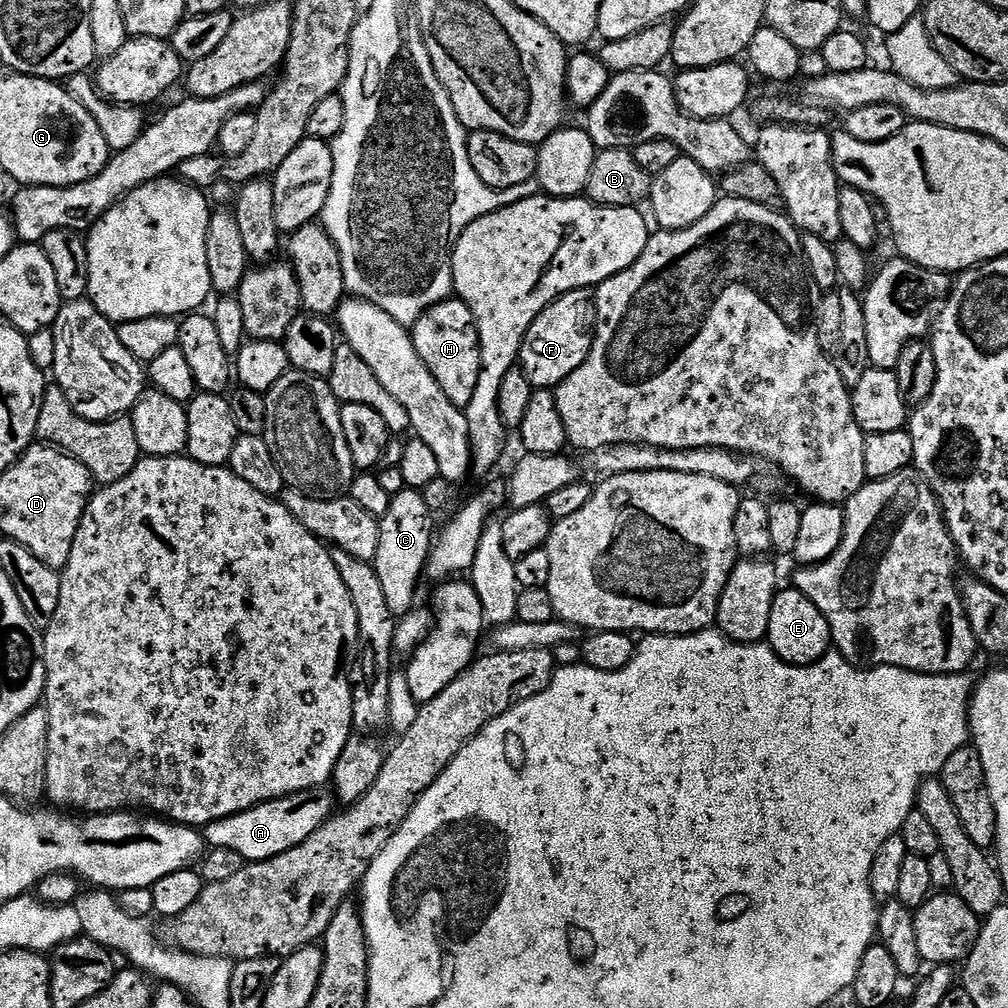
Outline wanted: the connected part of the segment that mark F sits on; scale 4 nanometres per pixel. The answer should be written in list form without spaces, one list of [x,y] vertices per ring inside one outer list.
[[[587,288],[559,296],[553,304],[546,306],[546,310],[542,310],[542,314],[538,314],[538,318],[534,318],[524,335],[518,361],[533,389],[555,389],[567,376],[574,374],[582,362],[586,362],[592,349],[593,320],[594,296]]]

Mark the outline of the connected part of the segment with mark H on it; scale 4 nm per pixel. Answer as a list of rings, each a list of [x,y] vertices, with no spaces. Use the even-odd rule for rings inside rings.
[[[449,298],[440,304],[436,304],[428,312],[423,312],[420,319],[411,325],[410,335],[418,354],[424,365],[434,374],[438,386],[462,410],[467,409],[470,398],[474,398],[474,386],[478,386],[478,374],[480,373],[480,335],[476,332],[476,322],[472,318],[472,312],[459,298]]]

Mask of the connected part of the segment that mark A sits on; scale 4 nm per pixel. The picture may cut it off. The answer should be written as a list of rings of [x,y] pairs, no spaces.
[[[324,786],[312,788],[308,792],[295,792],[293,796],[283,796],[281,800],[266,800],[257,808],[228,816],[225,820],[214,820],[203,829],[202,836],[207,843],[209,840],[212,848],[234,850],[238,854],[242,854],[245,861],[269,860],[298,846],[298,842],[306,842],[306,838],[310,838],[310,834],[314,834],[314,830],[321,828],[333,815],[332,804],[334,805],[333,793]]]

